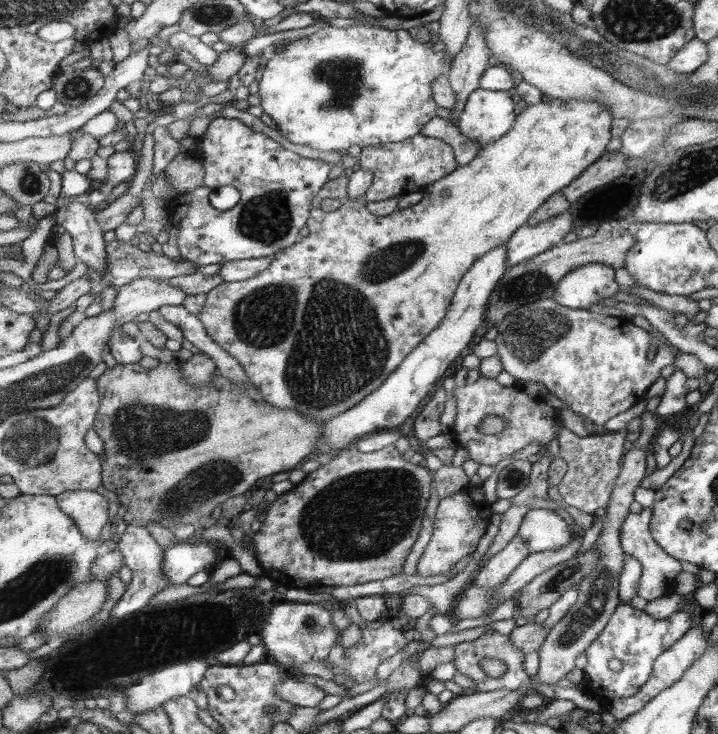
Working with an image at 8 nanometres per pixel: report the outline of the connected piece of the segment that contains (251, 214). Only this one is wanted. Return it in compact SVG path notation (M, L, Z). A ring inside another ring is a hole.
M222 116L210 121L206 132L196 139L194 147L187 153L197 156L198 162L202 162L204 179L202 186L194 191L174 196L170 220L178 228L177 248L180 254L200 267L230 260L257 259L296 245L301 238L300 230L306 226L316 196L328 183L332 168L326 161L304 158L287 150L266 133L258 132L238 118ZM220 186L234 186L239 190L241 197L234 208L219 211L210 204L209 194Z

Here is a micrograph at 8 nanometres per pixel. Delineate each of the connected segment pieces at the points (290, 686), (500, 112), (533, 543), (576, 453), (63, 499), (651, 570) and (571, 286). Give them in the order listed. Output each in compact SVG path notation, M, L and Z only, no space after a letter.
M288 676L284 681L280 681L274 692L278 698L294 704L298 707L317 707L324 699L328 692L324 692L322 688L318 686L312 686L308 682L300 682L294 676Z
M478 88L468 98L465 109L457 118L457 126L464 136L480 142L484 148L510 132L516 118L510 91Z
M530 510L518 525L516 536L526 540L531 553L560 549L572 539L568 522L553 510Z
M566 428L559 433L558 457L567 463L568 471L557 485L558 492L565 504L580 510L583 514L594 515L598 508L608 505L616 480L621 474L621 462L629 447L626 430L616 431L615 434L589 434L586 438L580 438Z
M95 489L64 492L57 497L57 504L73 518L86 539L100 537L102 527L109 522L110 502Z
M643 509L640 514L628 514L620 527L620 544L623 552L634 556L643 566L644 571L638 586L638 596L644 600L652 601L662 598L664 595L672 594L676 576L682 572L678 559L674 560L670 553L661 547L653 539L652 516L650 509Z
M590 263L570 271L551 296L558 304L568 308L588 309L618 292L612 265Z

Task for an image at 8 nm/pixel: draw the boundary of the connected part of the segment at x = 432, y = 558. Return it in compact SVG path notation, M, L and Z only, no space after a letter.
M469 486L466 489L459 490L453 496L442 498L438 508L436 508L436 516L433 519L433 534L418 562L418 576L446 575L459 560L462 560L468 554L472 554L476 550L480 538L484 536L488 520L490 520L490 514L492 514L490 504L486 502L481 486Z

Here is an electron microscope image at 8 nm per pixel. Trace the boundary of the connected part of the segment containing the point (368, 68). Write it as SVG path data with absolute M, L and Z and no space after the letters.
M326 26L305 38L281 45L273 58L263 62L258 82L260 85L258 86L260 89L258 96L262 101L260 108L264 109L264 113L275 121L276 127L284 138L296 144L316 148L316 150L332 150L332 152L338 152L342 155L346 154L348 148L353 144L358 144L358 146L364 148L384 143L399 143L420 134L424 125L433 116L436 116L438 106L432 99L430 84L438 75L448 74L450 63L452 63L450 54L445 49L435 52L432 47L426 46L426 43L414 40L406 30L388 30L375 28L374 26L350 26L349 28Z

